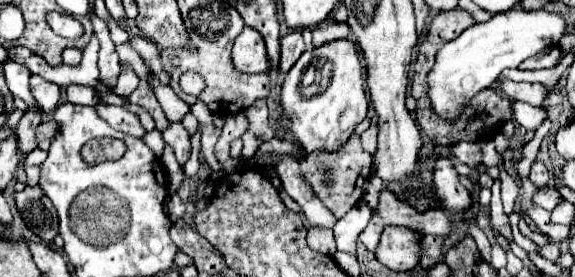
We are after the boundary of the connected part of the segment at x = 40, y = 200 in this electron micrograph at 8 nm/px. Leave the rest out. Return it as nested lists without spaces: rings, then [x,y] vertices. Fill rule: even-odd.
[[[26,187],[22,193],[16,193],[16,205],[30,229],[46,243],[58,235],[58,215],[54,205],[46,195],[42,195],[40,187]]]

